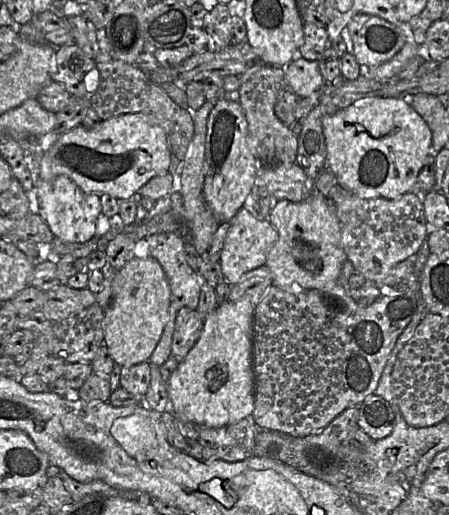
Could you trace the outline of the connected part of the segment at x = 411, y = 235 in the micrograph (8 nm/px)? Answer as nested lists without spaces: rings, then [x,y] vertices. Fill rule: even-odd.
[[[310,117],[304,121],[304,129],[298,141],[299,148],[293,159],[305,171],[314,190],[333,202],[341,226],[342,244],[348,260],[353,264],[356,272],[362,274],[366,280],[374,282],[381,290],[382,281],[389,271],[398,263],[416,254],[427,238],[429,226],[426,221],[422,198],[413,192],[408,192],[396,199],[362,199],[340,185],[331,168],[327,166],[316,117]]]

